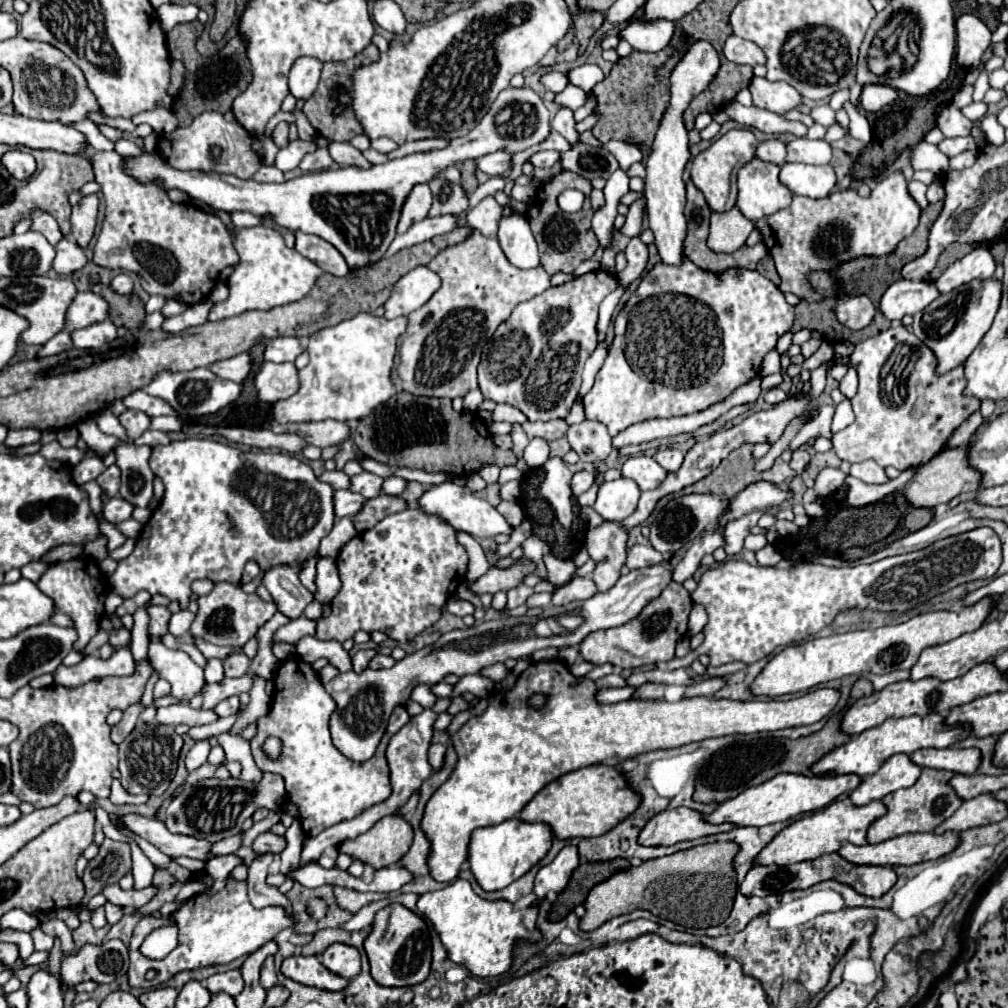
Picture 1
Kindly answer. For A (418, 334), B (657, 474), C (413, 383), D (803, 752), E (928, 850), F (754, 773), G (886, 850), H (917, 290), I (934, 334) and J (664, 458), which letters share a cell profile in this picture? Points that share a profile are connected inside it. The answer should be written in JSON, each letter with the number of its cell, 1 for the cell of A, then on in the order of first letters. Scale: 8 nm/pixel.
{"A":1,"B":2,"C":1,"D":3,"E":4,"F":3,"G":4,"H":5,"I":6,"J":7}

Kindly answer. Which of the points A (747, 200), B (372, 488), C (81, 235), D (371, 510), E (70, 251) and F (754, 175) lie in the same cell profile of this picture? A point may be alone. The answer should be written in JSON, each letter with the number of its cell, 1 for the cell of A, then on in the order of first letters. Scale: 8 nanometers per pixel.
{"A":1,"B":2,"C":3,"D":4,"E":5,"F":1}

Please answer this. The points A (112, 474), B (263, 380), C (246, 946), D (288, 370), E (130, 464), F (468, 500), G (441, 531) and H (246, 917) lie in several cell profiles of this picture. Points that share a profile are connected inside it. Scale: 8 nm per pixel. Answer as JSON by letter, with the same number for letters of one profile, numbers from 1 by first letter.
{"A":1,"B":2,"C":3,"D":2,"E":4,"F":5,"G":6,"H":3}

